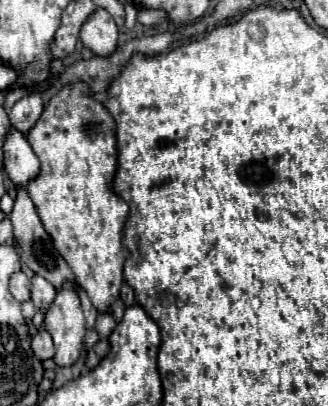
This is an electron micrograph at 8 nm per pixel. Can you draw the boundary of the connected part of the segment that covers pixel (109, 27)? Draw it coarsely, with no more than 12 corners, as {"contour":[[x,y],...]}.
{"contour":[[106,9],[82,25],[80,39],[98,57],[118,47],[118,27]]}

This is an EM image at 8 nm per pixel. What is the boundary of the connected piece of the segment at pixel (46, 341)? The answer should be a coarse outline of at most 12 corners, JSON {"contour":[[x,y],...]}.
{"contour":[[40,327],[32,351],[40,361],[54,357],[52,337]]}

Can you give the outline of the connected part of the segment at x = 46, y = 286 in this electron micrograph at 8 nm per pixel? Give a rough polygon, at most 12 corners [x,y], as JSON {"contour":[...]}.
{"contour":[[34,275],[32,303],[46,311],[56,297],[50,281]]}

